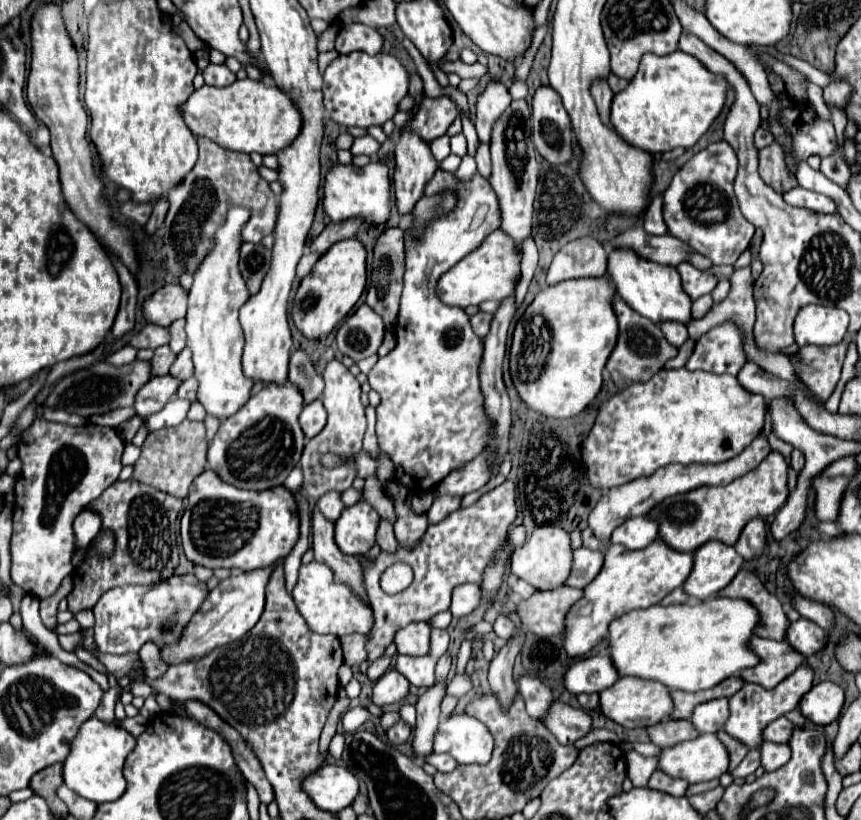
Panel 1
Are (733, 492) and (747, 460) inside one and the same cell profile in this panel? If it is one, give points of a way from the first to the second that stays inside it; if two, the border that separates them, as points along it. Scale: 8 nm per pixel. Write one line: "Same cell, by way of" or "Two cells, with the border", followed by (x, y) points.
Two cells, with the border (655, 505), (668, 497), (687, 493), (704, 485), (728, 485), (734, 479), (756, 469), (771, 451)

